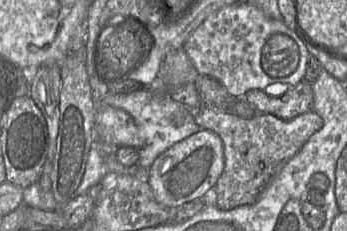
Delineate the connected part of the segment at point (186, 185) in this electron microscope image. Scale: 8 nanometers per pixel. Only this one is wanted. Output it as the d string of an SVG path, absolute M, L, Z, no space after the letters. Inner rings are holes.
M200 130L160 154L147 170L147 182L157 202L176 207L201 198L213 189L224 167L221 137L211 130Z

